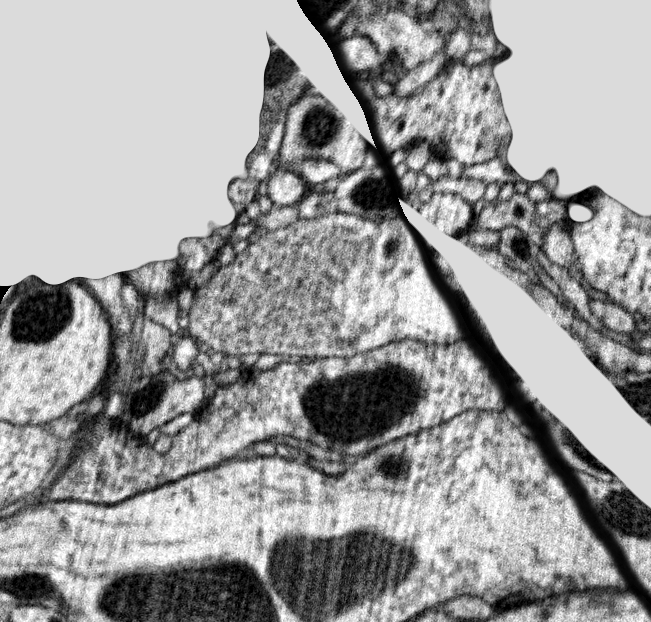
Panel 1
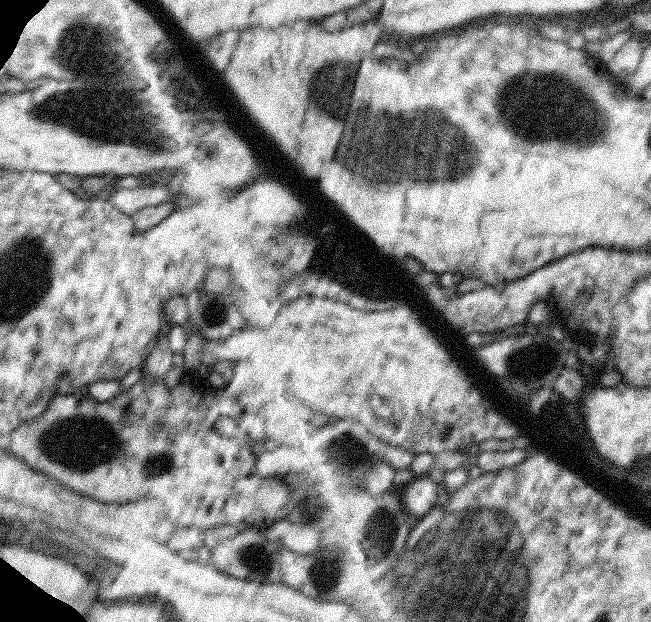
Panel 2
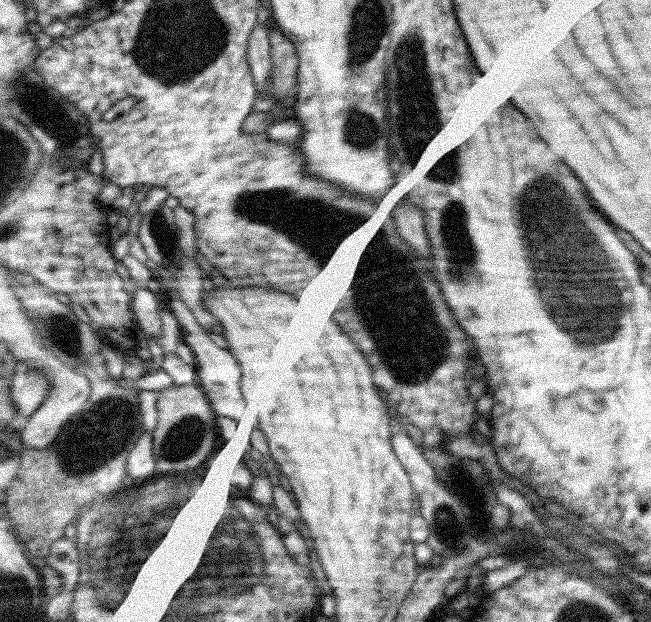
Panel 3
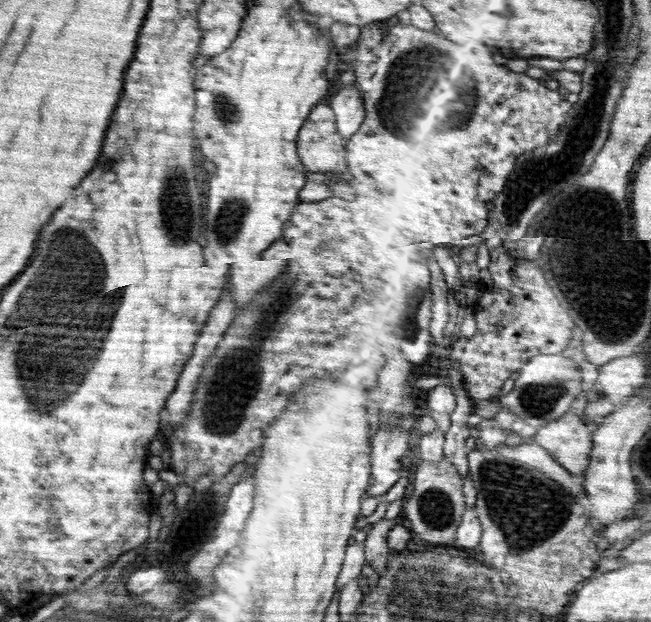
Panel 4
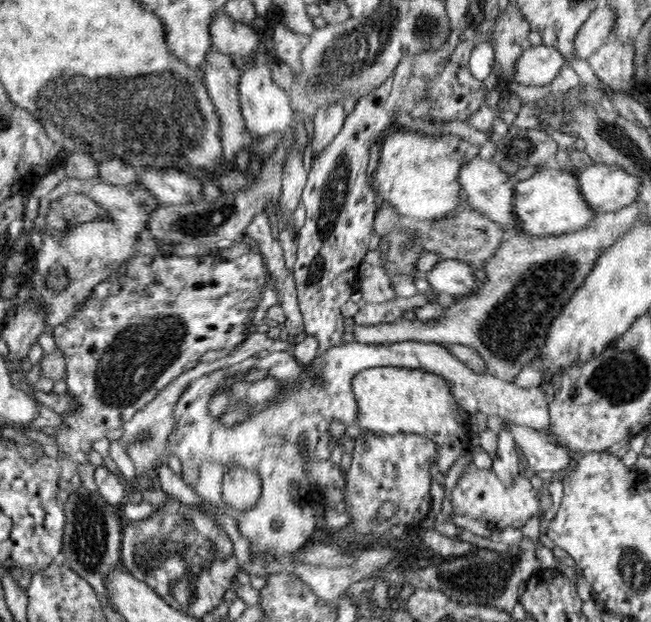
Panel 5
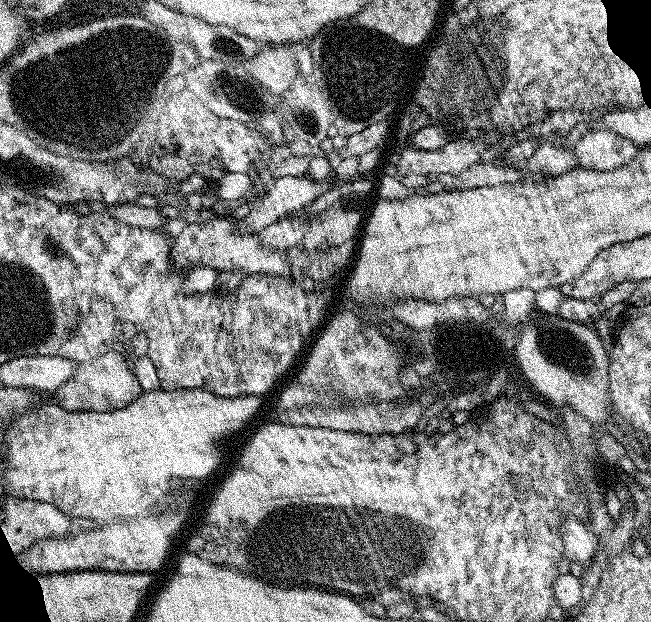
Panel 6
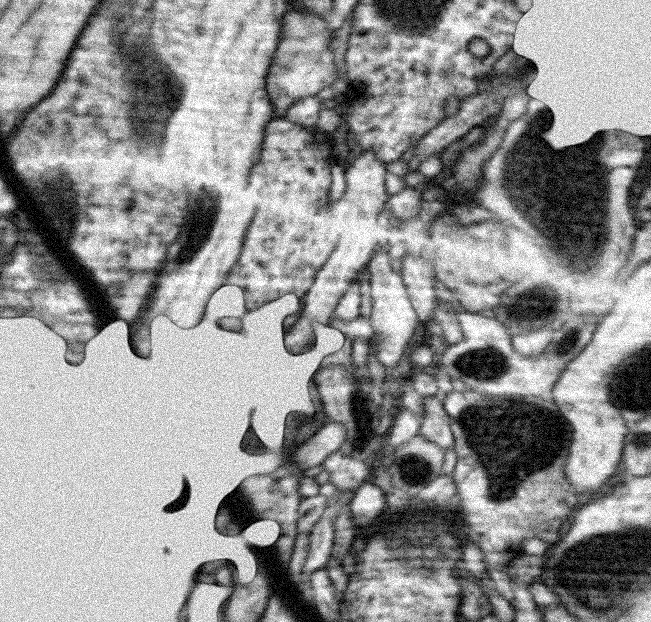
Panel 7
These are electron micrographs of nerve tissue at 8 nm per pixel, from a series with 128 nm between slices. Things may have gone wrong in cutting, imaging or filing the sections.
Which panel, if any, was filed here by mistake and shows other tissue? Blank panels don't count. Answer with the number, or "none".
5

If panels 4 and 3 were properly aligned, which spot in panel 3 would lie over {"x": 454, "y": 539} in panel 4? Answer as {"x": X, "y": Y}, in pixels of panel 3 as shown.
{"x": 163, "y": 474}

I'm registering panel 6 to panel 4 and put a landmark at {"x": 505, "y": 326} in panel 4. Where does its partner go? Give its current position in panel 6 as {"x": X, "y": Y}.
{"x": 210, "y": 151}

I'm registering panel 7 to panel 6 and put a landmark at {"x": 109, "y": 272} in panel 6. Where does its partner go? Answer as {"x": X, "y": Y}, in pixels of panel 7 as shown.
{"x": 396, "y": 110}

